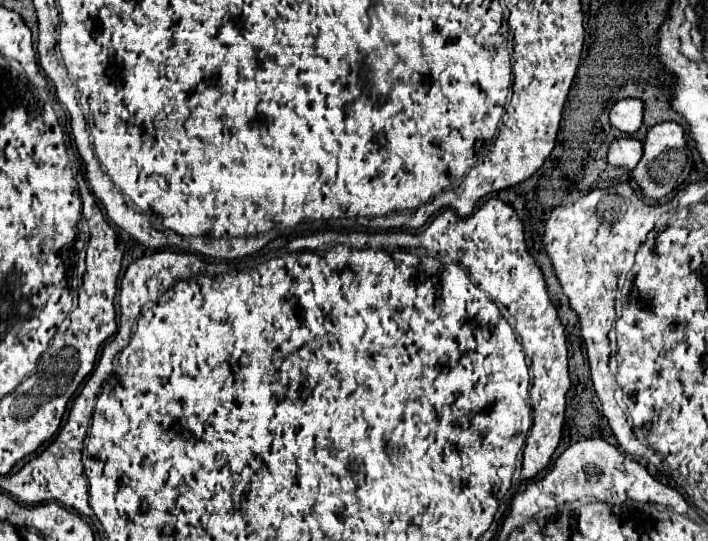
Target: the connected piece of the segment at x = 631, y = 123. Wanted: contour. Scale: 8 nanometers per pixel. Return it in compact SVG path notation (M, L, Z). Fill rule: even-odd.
M622 99L608 113L610 125L628 135L640 129L642 115L644 115L644 103L640 99Z

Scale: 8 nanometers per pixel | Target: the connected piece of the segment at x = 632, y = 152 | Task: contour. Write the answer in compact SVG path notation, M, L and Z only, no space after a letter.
M620 137L608 149L608 165L634 169L642 157L642 143L634 137Z

